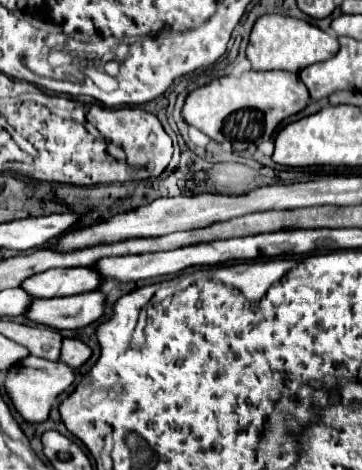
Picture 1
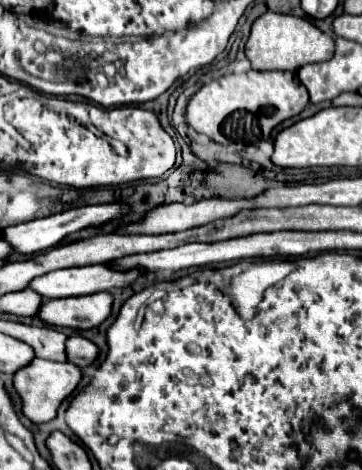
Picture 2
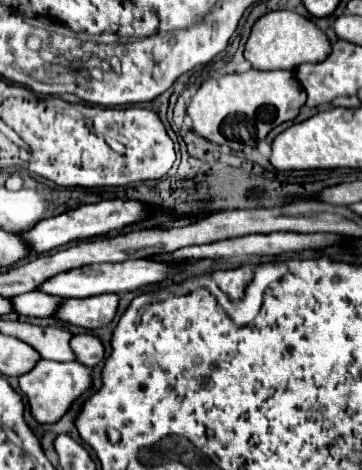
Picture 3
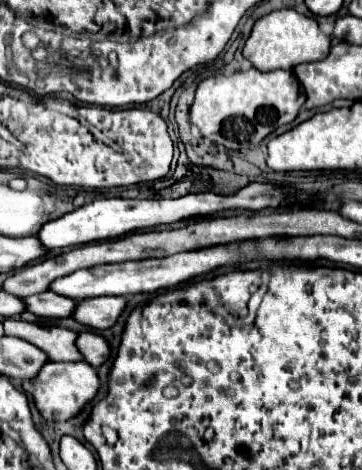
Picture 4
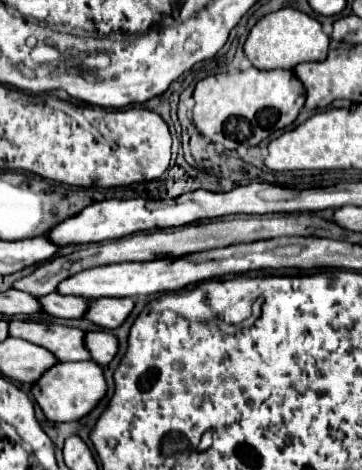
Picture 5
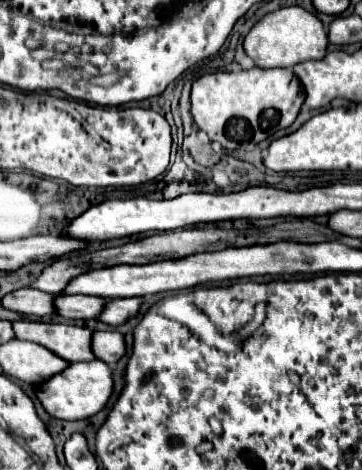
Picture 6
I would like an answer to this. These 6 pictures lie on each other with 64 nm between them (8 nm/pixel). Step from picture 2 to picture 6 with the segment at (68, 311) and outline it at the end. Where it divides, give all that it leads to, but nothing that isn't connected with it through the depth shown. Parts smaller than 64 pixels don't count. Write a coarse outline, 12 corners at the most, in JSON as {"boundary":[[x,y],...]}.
{"boundary":[[144,298],[108,302],[98,320],[120,326],[140,312]]}

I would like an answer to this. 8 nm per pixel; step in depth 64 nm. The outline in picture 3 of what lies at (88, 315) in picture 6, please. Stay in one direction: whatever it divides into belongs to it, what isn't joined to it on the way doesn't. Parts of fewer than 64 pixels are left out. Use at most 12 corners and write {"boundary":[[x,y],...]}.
{"boundary":[[46,292],[12,298],[18,314],[54,316],[62,298]]}

